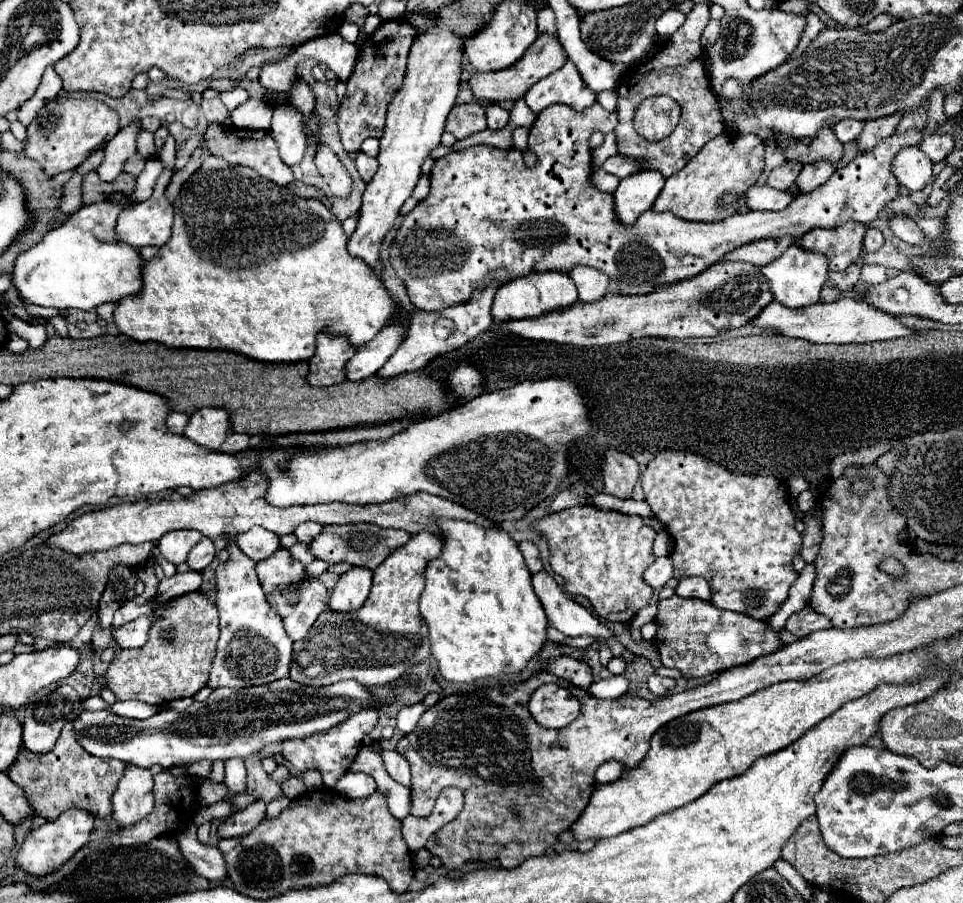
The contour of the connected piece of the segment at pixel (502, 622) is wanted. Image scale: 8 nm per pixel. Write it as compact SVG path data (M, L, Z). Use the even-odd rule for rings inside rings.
M466 521L440 523L444 551L426 567L426 587L420 597L420 613L430 631L432 655L438 661L440 675L454 685L500 679L500 675L518 675L542 651L548 641L548 619L536 597L530 571L518 551L518 545L500 527L484 529Z

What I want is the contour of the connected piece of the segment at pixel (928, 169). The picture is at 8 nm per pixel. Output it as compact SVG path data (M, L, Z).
M902 147L892 159L892 173L908 191L918 191L932 177L932 161L918 147Z

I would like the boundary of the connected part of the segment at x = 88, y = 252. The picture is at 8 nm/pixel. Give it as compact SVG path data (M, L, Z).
M100 201L94 205L84 205L76 213L72 213L60 227L46 233L36 245L22 251L14 261L12 285L18 291L18 297L26 305L54 307L54 309L94 309L100 303L112 301L116 303L120 297L134 295L140 291L140 255L138 249L132 249L114 235L114 221L120 213L122 205L114 205L110 201Z

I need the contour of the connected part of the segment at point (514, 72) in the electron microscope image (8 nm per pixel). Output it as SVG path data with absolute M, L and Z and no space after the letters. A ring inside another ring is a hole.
M538 35L536 41L526 49L526 53L524 53L524 57L520 61L516 61L514 65L510 65L508 69L502 69L502 71L486 71L486 73L474 71L466 85L470 87L470 91L472 91L472 95L476 99L484 99L484 101L492 101L492 103L516 101L536 81L540 81L548 73L560 69L560 65L564 65L564 61L566 61L566 53L564 53L562 45L558 43L558 39L556 37L548 37L548 35Z

